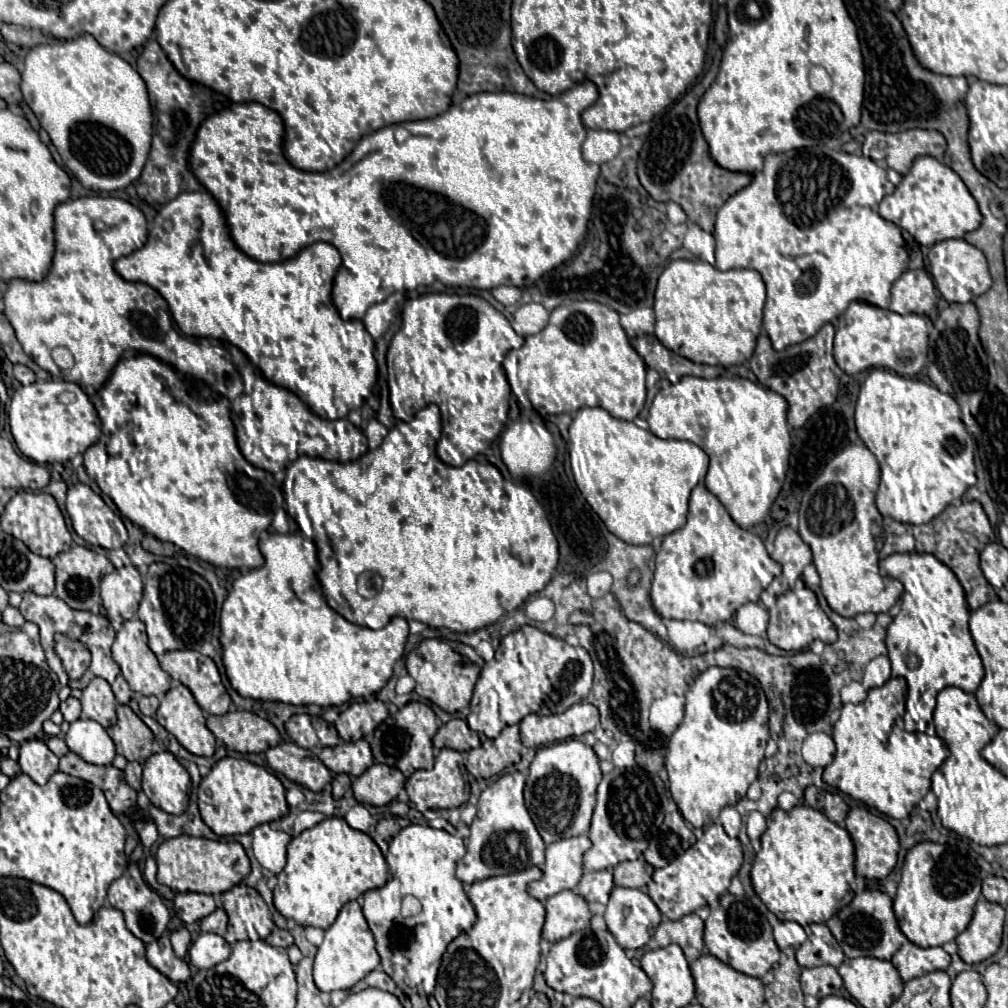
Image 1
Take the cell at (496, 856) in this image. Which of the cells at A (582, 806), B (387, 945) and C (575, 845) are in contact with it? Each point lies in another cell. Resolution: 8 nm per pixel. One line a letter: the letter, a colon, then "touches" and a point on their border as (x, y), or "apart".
A: touches (535, 826)
B: touches (457, 863)
C: touches (544, 857)

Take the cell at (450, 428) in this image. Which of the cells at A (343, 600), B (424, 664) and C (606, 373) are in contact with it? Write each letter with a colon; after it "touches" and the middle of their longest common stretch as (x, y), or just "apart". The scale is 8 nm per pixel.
A: touches (440, 434)
B: apart
C: touches (504, 369)

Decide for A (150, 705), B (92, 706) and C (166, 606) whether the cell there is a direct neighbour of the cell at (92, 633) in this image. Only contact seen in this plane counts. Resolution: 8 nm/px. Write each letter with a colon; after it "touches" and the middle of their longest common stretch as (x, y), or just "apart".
A: apart
B: touches (104, 679)
C: apart

